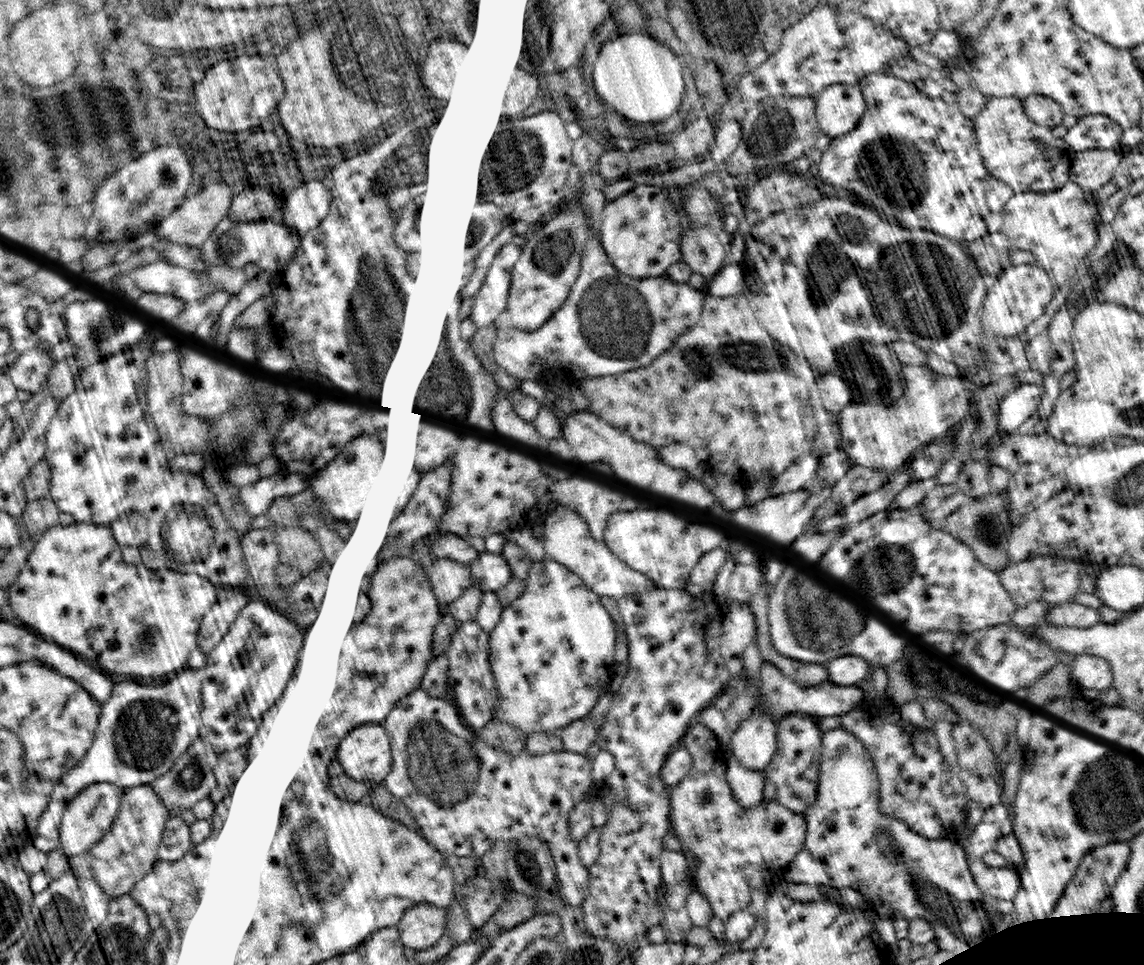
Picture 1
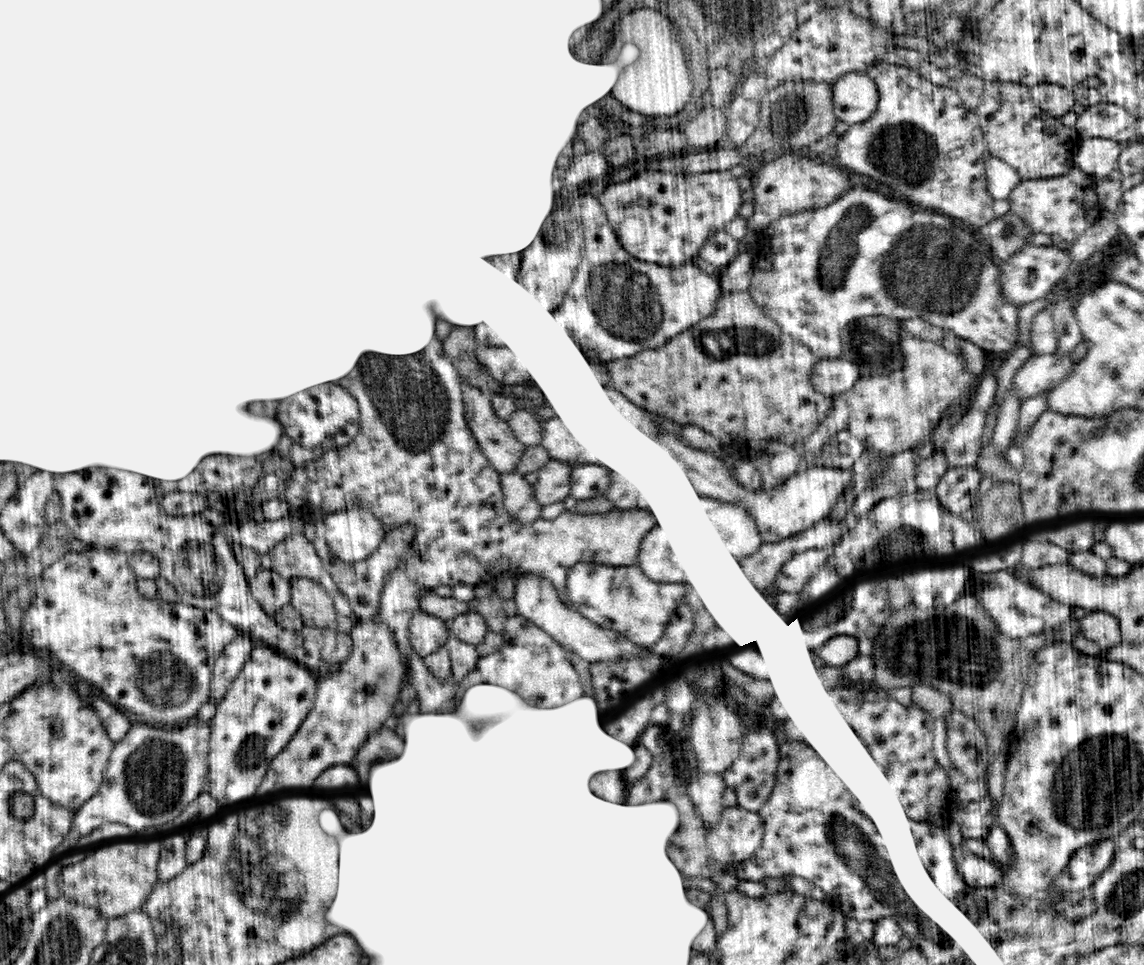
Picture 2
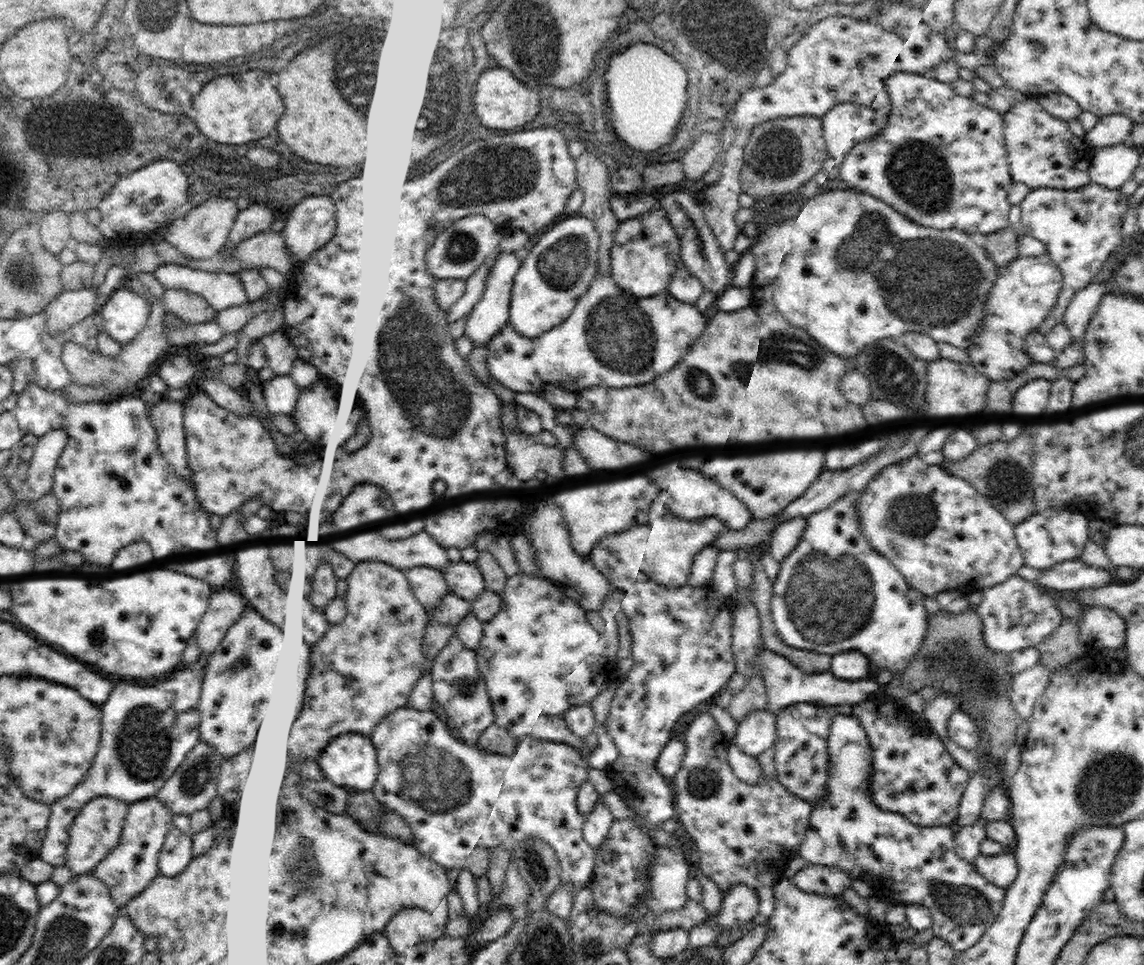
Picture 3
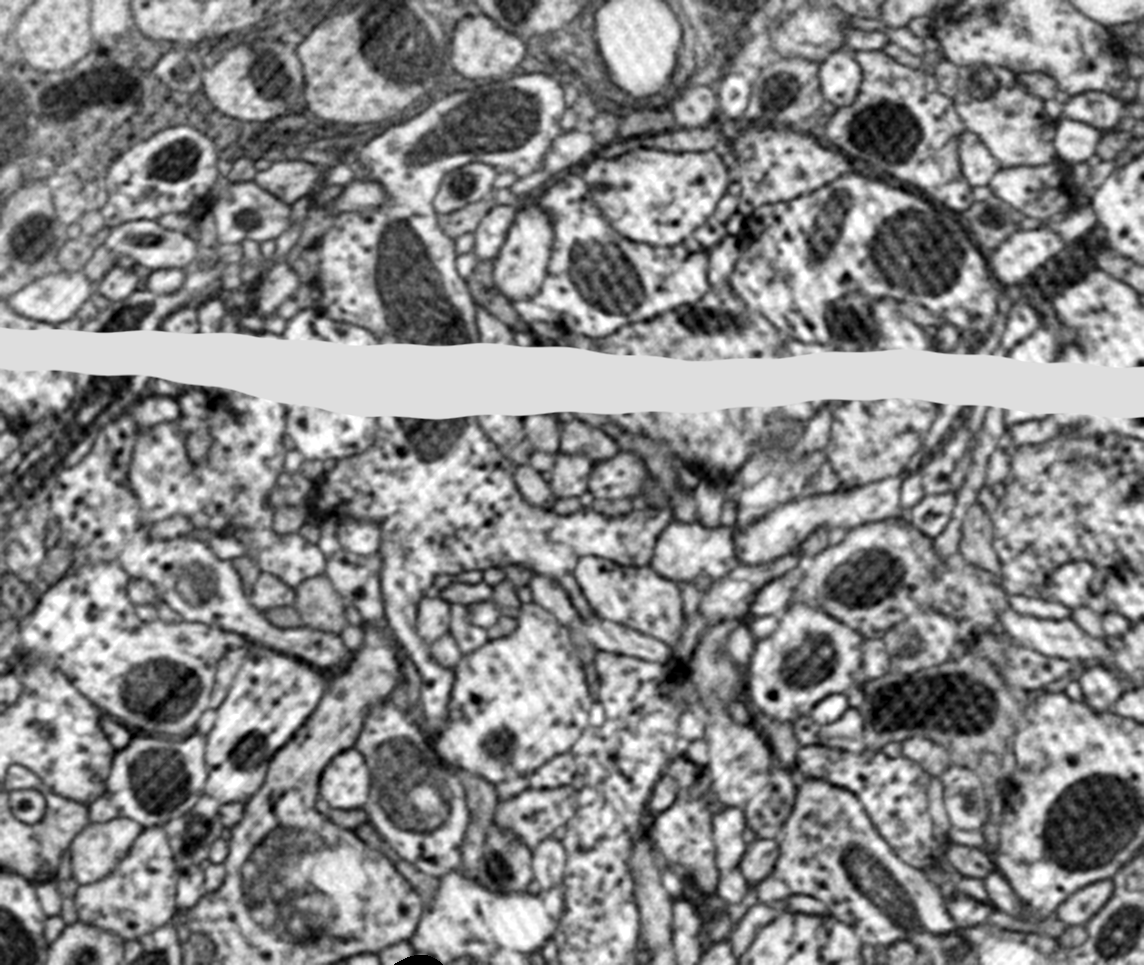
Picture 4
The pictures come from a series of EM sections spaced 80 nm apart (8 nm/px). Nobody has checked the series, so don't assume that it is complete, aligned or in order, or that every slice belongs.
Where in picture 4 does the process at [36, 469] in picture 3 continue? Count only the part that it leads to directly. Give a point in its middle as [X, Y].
[24, 548]

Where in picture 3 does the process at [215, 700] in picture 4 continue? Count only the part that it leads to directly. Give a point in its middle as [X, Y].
[227, 605]

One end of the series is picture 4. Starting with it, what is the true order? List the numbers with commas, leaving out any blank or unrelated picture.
4, 2, 1, 3

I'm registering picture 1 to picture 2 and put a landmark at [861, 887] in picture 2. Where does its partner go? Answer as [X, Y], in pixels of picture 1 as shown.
[896, 889]

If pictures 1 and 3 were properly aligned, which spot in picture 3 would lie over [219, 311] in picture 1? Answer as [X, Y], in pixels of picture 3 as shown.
[237, 317]

